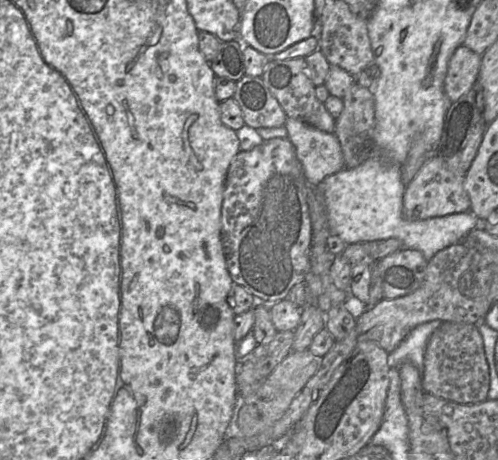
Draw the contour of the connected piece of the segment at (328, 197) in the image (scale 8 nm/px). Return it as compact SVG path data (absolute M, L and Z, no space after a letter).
M375 146L373 155L361 165L353 169L342 169L328 176L315 187L317 187L324 197L331 235L340 237L347 245L395 238L402 242L403 249L418 250L427 261L430 261L439 251L462 242L470 231L480 225L480 219L472 211L454 213L426 220L409 220L405 218L403 215L403 196L406 185L401 180L400 165L389 160Z

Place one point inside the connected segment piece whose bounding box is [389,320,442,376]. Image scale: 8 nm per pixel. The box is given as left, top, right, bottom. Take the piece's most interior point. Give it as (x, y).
(411, 350)

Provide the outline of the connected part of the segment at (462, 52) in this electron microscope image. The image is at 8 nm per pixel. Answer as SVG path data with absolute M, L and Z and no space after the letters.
M459 46L448 63L444 92L451 102L466 94L478 81L482 55L466 46Z

